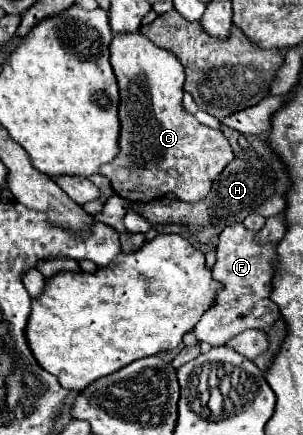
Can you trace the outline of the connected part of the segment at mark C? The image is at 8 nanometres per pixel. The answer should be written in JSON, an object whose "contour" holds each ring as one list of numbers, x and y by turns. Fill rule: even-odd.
{"contour":[[140,31,130,35,114,35,110,43,110,63,120,85,120,153,118,157,100,167,114,191,130,203,148,203,168,193,174,193,186,203,196,203,208,195,214,179,222,173,228,161,234,159,234,151,220,129,202,125,192,113,182,107,184,95,184,67,180,67,176,55,154,47,154,43]]}

